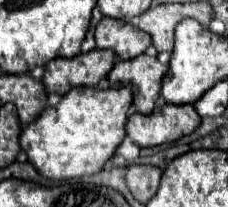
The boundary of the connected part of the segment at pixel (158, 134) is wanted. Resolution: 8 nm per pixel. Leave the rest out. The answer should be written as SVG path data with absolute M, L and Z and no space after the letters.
M158 102L152 114L132 114L126 122L126 136L140 148L154 148L176 142L200 126L194 106L168 106Z

